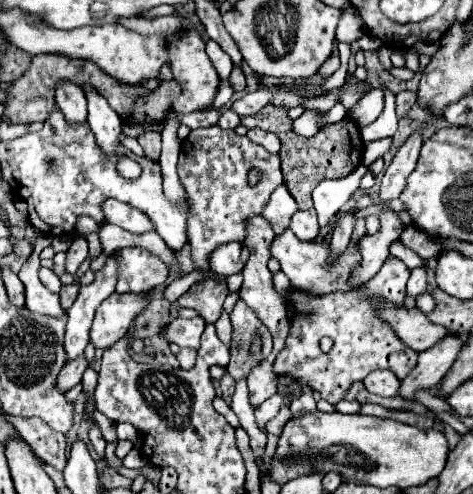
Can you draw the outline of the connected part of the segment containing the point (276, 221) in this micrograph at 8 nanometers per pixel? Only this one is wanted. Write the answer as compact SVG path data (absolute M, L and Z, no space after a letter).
M281 184L281 186L277 186L277 190L271 194L269 202L265 204L263 216L271 224L273 232L281 234L289 226L289 218L295 214L293 210L297 210L297 202L293 202L293 196L289 194L287 186Z

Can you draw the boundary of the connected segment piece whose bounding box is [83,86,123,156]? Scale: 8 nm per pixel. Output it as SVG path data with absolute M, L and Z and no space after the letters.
M85 86L85 96L89 102L89 126L97 138L97 144L101 146L105 156L111 156L119 150L121 140L119 136L123 134L121 130L121 118L117 116L117 112L105 102L105 98L101 98L93 88Z

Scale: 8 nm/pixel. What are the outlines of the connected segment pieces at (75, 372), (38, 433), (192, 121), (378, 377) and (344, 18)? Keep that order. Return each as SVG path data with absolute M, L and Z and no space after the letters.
M81 354L79 358L75 358L75 360L67 362L67 364L61 368L59 376L57 376L57 388L65 392L65 390L73 388L75 384L79 384L81 374L83 374L83 370L85 370L85 368L87 368L87 360L85 360L85 356L83 356L83 354Z
M5 414L9 422L13 422L15 430L21 434L21 438L35 450L39 458L43 458L45 464L55 466L57 470L63 470L67 464L65 456L65 436L61 432L55 432L53 428L45 426L41 418L13 418Z
M203 110L203 112L193 112L181 116L181 124L187 124L189 128L205 128L205 126L215 126L219 120L221 112L219 110Z
M375 370L363 380L363 384L371 394L377 396L397 396L397 390L401 388L401 380L389 370Z
M347 8L341 14L339 26L337 26L337 40L345 40L345 42L355 42L361 36L365 36L365 26L361 22L361 16L355 12L355 8Z

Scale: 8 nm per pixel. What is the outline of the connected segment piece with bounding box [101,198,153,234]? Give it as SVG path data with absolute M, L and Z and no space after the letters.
M107 198L103 202L103 214L105 214L105 220L109 224L115 224L115 226L121 226L133 234L141 234L141 232L147 232L147 230L153 230L153 224L151 220L141 212L141 210L135 210L131 208L129 204L123 204L119 200L113 200L113 198Z

